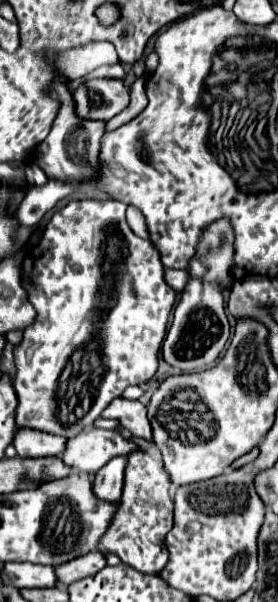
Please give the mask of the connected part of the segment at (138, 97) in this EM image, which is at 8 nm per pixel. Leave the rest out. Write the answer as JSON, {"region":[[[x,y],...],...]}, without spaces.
{"region":[[[137,78],[131,86],[131,102],[129,106],[123,110],[123,114],[117,114],[117,118],[111,118],[109,122],[105,122],[105,130],[115,130],[123,124],[127,124],[133,116],[137,116],[143,108],[147,106],[147,96],[145,96],[145,80]]]}

